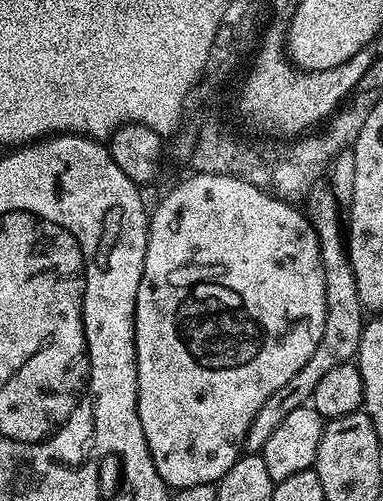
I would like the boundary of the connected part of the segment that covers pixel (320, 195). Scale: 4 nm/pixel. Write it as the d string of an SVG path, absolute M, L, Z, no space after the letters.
M314 188L309 191L308 199L310 203L304 206L308 215L310 225L318 234L318 255L324 268L324 292L326 293L326 327L324 336L320 336L320 344L316 344L316 352L312 352L304 368L288 380L288 384L283 384L281 388L276 388L268 400L264 400L264 405L256 416L252 416L252 424L248 424L246 441L244 443L245 453L261 454L264 444L268 444L268 436L272 436L272 431L295 409L307 405L313 399L316 392L316 384L320 384L320 379L325 376L336 364L354 362L358 349L360 348L360 336L364 325L364 307L360 300L360 292L356 292L356 276L352 272L350 255L344 245L344 222L338 219L340 207L338 201L334 199L333 189L318 190Z

